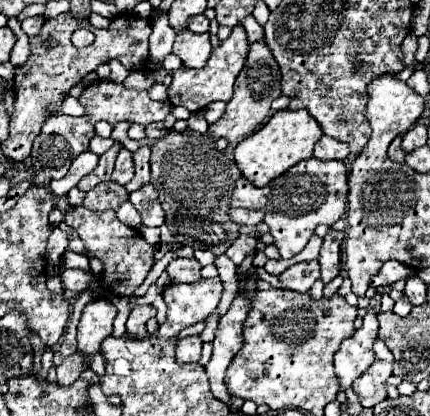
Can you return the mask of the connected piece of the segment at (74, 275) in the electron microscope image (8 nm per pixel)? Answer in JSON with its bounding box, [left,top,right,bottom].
[60,268,92,294]

